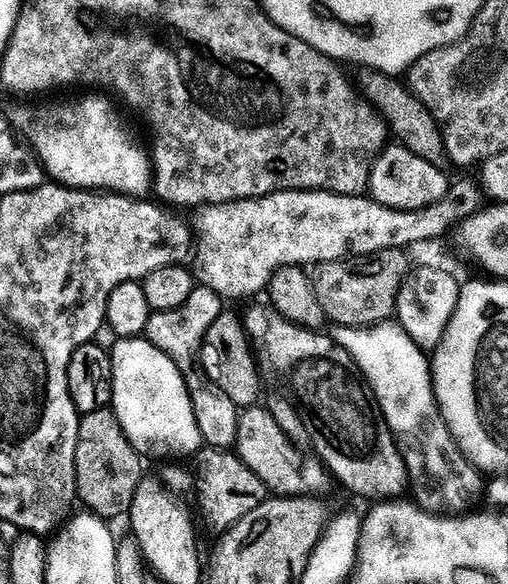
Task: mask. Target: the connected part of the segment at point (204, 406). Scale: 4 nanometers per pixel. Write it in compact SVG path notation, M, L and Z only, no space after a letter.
M196 286L193 294L189 294L185 306L177 306L177 310L152 312L145 336L153 346L157 346L157 350L164 352L175 363L177 370L183 375L204 445L208 448L231 450L234 449L237 438L240 409L229 402L229 398L225 398L225 394L221 394L221 390L217 390L217 386L199 369L199 351L205 334L209 334L209 326L213 326L213 322L217 322L224 311L225 300L214 287Z

